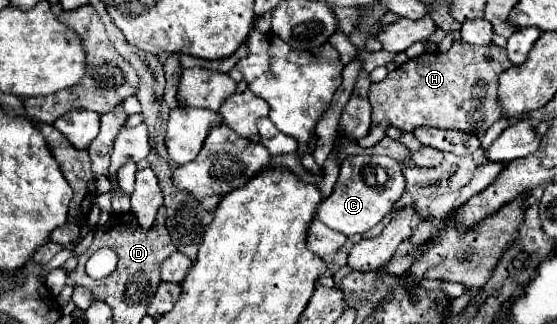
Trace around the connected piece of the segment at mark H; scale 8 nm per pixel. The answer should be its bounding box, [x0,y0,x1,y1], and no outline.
[368,41,512,137]

